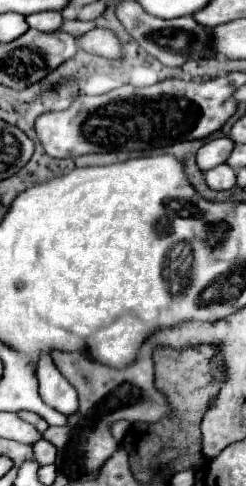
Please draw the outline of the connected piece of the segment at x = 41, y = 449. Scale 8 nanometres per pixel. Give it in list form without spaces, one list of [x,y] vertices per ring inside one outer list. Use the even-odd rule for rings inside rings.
[[[40,438],[32,448],[34,448],[34,452],[36,452],[36,460],[38,460],[40,466],[55,463],[58,450],[54,448],[54,444],[48,442],[46,438]]]

